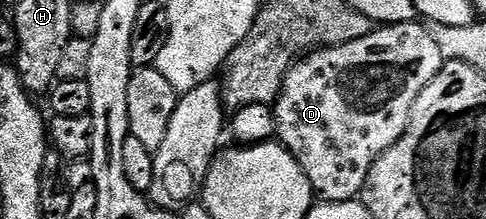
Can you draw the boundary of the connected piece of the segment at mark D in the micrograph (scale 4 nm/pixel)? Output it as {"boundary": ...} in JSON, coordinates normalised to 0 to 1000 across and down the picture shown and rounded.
{"boundary":[[[831,96],[825,114],[765,128],[759,160],[714,187],[708,205],[675,205],[646,228],[599,301],[582,365],[574,457],[562,484],[564,621],[572,658],[586,667],[603,726],[611,726],[650,904],[679,927],[726,918],[745,886],[763,749],[833,616],[858,434],[874,416],[914,292],[907,215],[891,196],[885,128],[870,105]]]}

